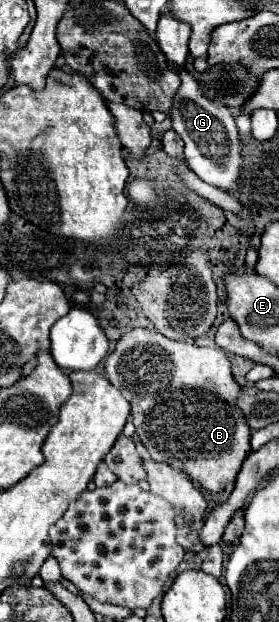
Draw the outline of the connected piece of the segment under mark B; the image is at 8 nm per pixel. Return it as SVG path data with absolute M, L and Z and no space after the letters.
M134 328L118 340L116 350L106 358L104 368L108 380L130 402L136 434L152 460L166 462L172 468L176 466L208 492L222 492L234 482L242 460L248 458L252 448L248 422L236 404L242 388L230 372L230 362L224 350L202 348L194 342L176 342L156 330Z

